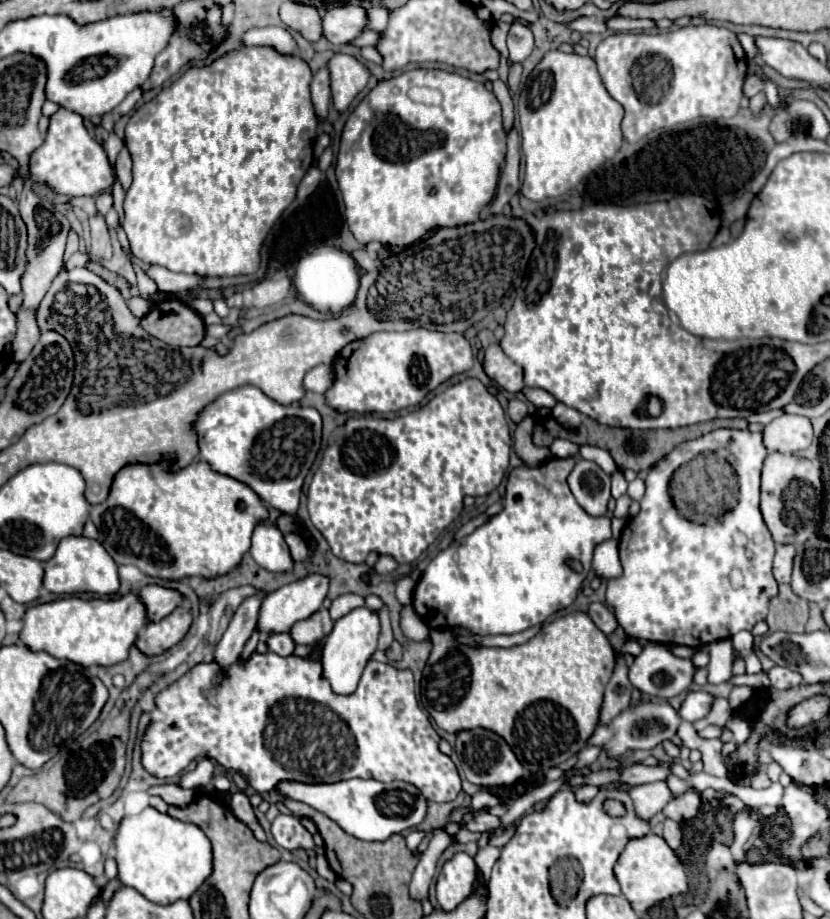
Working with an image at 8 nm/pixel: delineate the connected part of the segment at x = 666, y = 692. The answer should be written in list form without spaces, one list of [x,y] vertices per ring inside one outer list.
[[[648,643],[628,667],[630,683],[650,697],[672,699],[690,687],[694,667],[690,659],[674,657],[668,647]]]

